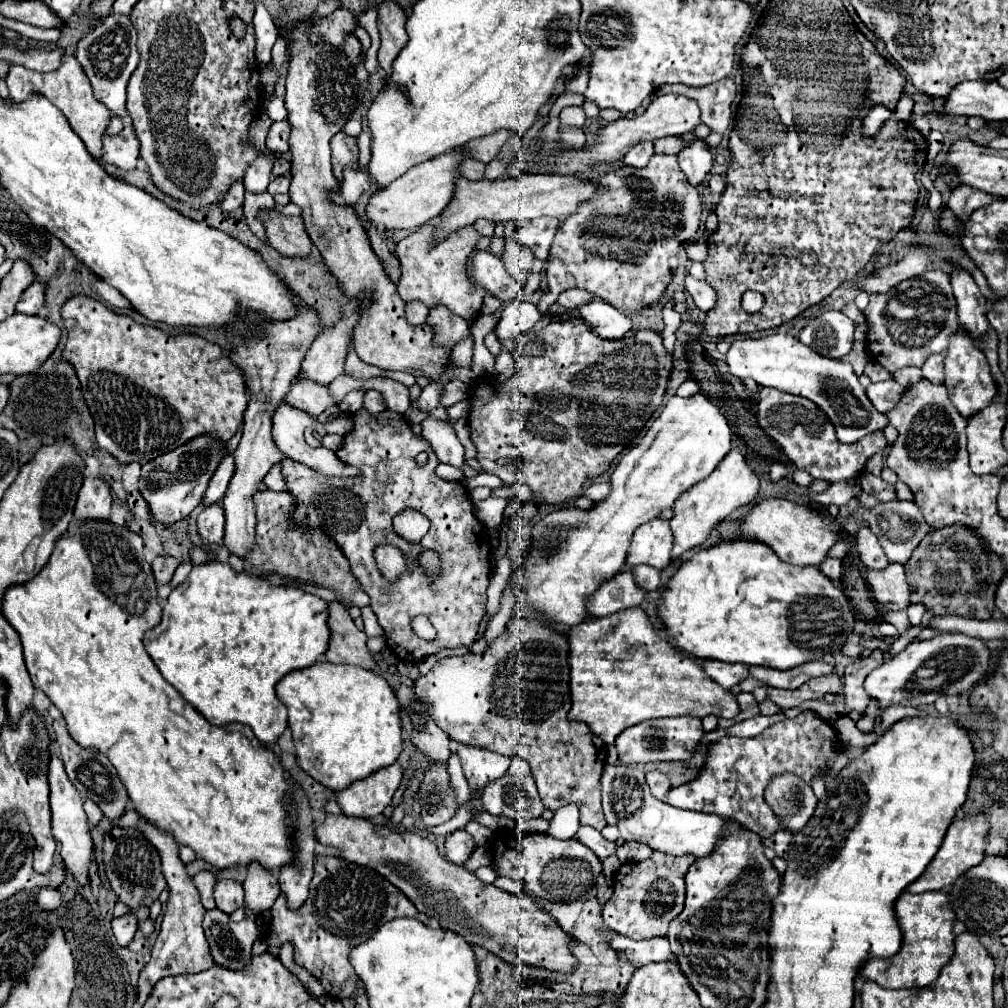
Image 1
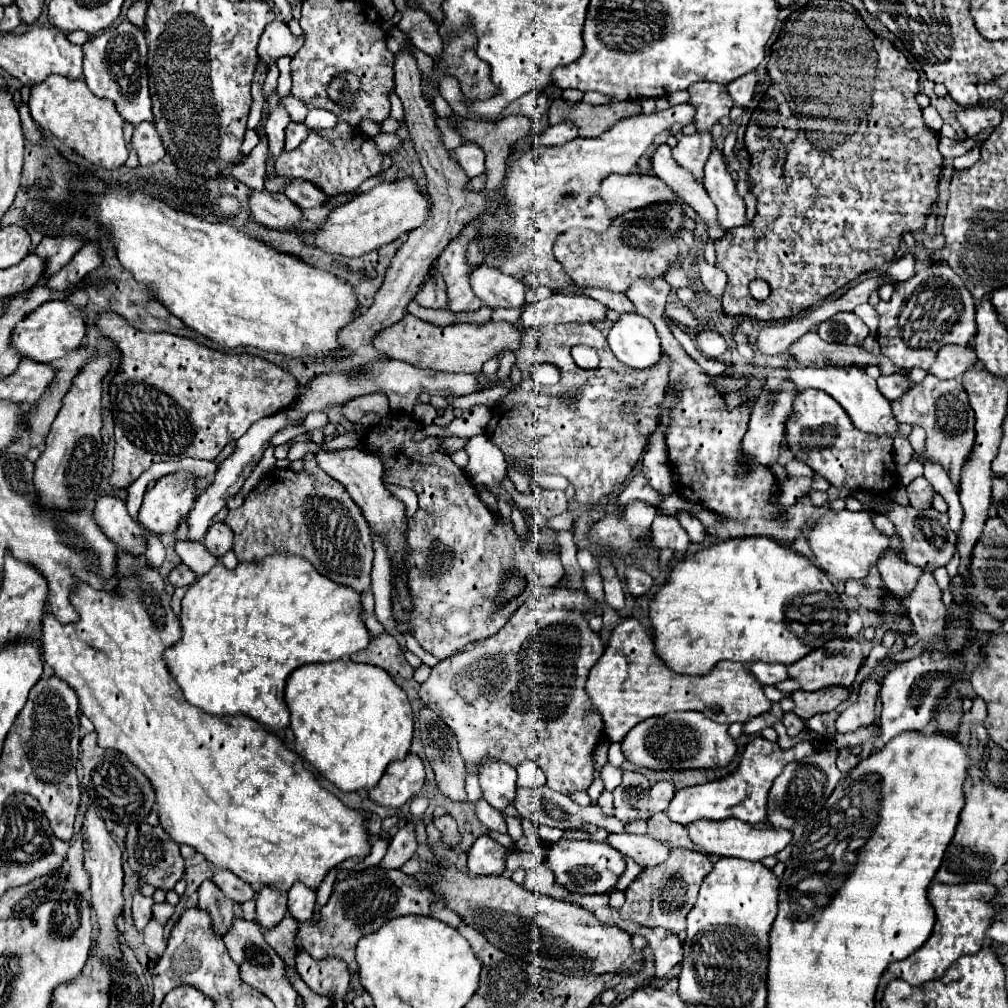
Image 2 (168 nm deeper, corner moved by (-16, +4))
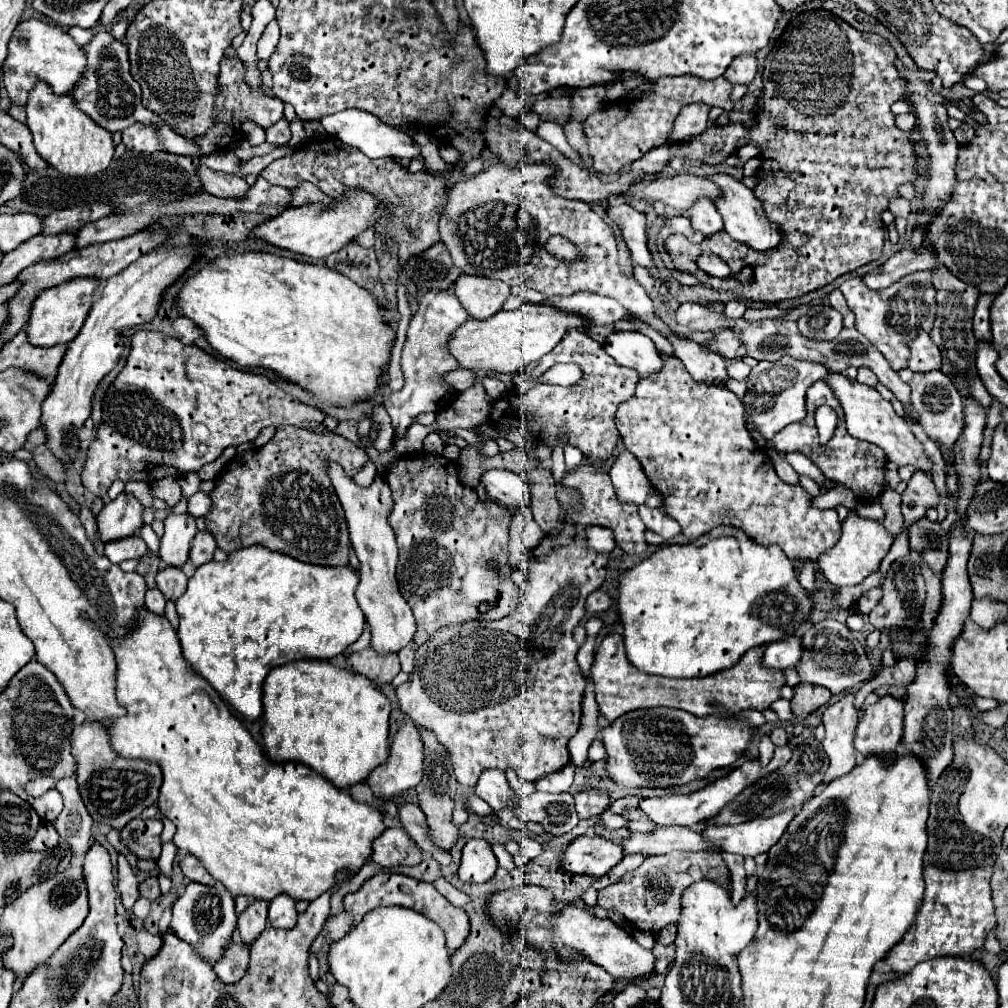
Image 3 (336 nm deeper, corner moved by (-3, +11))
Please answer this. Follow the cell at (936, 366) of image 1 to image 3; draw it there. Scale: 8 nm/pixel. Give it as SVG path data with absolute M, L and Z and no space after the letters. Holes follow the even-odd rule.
M919 332L919 336L909 344L911 348L911 358L909 358L909 368L913 372L931 372L941 368L941 352L935 348L935 342L927 332Z

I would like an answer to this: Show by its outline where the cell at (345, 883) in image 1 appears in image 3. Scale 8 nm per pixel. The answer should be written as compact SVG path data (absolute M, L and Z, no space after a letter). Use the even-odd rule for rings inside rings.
M381 872L377 876L373 876L371 880L363 882L363 886L353 892L353 894L347 894L343 898L343 904L345 904L345 912L353 916L353 924L359 924L359 920L373 908L379 908L379 906L405 906L405 908L411 908L411 910L417 910L421 912L423 916L427 916L429 920L433 920L435 924L439 924L445 932L445 938L447 938L447 948L449 952L455 952L467 938L467 932L469 932L469 918L465 914L463 908L455 908L445 896L441 896L437 892L437 888L429 882L421 882L421 880L415 880L411 876L403 876L403 874L395 874L395 872Z

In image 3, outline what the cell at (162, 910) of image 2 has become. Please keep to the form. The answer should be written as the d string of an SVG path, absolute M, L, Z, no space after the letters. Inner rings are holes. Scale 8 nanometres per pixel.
M147 878L145 882L141 882L139 884L139 894L141 896L145 896L147 900L157 900L159 896L161 896L161 892L159 892L159 882L157 882L157 878Z

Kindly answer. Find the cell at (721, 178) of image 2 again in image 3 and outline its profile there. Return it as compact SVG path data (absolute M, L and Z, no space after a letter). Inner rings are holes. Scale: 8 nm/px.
M721 172L707 176L707 180L711 180L713 184L719 184L719 190L723 192L723 196L719 196L719 200L713 200L713 202L715 202L715 208L719 210L719 214L721 214L721 218L725 222L725 230L729 232L731 238L735 238L739 242L745 242L755 250L769 250L769 248L775 248L781 242L779 226L771 224L765 218L761 202L755 198L755 194L749 188L745 188L733 176L721 174Z

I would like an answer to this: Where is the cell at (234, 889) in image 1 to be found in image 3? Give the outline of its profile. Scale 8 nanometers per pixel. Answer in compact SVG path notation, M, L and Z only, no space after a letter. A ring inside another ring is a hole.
M187 854L179 864L181 864L183 874L185 874L189 880L193 880L193 882L207 884L207 886L213 886L213 884L217 882L217 880L211 878L211 874L199 864L199 860L197 860L195 856L191 856L191 854Z

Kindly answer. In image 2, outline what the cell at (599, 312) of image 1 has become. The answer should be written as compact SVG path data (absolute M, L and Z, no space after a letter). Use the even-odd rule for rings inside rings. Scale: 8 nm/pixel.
M636 313L620 315L620 321L608 333L608 343L614 355L632 369L650 369L662 357L652 323Z

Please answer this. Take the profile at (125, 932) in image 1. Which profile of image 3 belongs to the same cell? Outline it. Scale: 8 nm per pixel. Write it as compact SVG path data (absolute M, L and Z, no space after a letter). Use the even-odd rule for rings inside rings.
M119 854L119 880L117 880L117 890L121 894L121 900L123 900L123 906L127 910L131 910L131 906L135 904L139 892L137 892L137 878L135 878L135 872L133 868L129 866L127 858L123 854Z

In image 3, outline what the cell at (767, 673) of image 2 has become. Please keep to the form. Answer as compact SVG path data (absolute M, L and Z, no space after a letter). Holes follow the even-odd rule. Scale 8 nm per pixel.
M791 636L787 640L767 644L761 664L771 670L785 670L785 668L797 666L799 658L801 658L801 638Z

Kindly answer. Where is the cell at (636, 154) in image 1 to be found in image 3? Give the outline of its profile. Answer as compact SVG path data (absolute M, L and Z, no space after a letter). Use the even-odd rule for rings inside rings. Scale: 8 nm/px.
M695 200L695 204L687 210L687 216L695 232L701 232L703 236L723 230L723 220L711 200Z

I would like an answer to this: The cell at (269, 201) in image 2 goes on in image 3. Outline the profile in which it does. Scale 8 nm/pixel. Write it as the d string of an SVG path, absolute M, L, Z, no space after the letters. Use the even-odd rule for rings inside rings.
M199 166L199 178L201 184L205 188L205 192L213 194L213 196L221 196L221 198L245 198L249 186L243 178L231 176L231 174L223 174L223 172L215 172L207 166Z

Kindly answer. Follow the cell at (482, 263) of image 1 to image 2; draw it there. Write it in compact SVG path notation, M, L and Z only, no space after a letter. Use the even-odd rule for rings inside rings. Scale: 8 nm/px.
M476 267L470 275L470 285L474 295L482 301L482 305L490 309L498 307L522 307L524 305L524 285L510 275L500 275L494 267Z

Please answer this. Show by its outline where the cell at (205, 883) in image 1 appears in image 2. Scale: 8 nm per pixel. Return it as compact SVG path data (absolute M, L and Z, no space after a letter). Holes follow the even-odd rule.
M210 879L200 885L200 889L198 889L198 905L196 907L202 907L204 911L210 913L216 935L224 937L232 929L232 923L236 919L234 905L236 903L232 899L228 899Z

